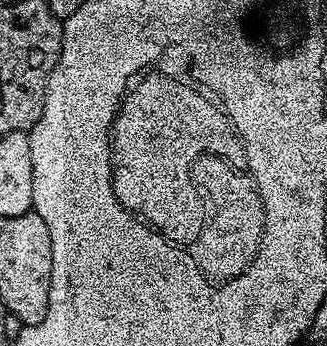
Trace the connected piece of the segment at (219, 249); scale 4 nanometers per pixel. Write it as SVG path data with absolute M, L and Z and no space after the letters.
M154 72L147 74L152 74L152 76L144 75L128 91L120 103L118 112L115 113L115 122L111 126L111 185L123 207L134 212L140 220L150 224L156 232L161 233L172 244L182 248L184 252L188 252L195 259L196 266L203 271L204 276L215 282L230 282L248 271L260 255L261 245L265 240L264 197L255 181L251 179L251 171L247 169L247 155L243 153L243 141L236 136L235 129L231 121L227 119L222 107L210 95L200 91L198 87L190 88L189 85L182 84L181 81L174 80L171 76L162 76L161 73Z

